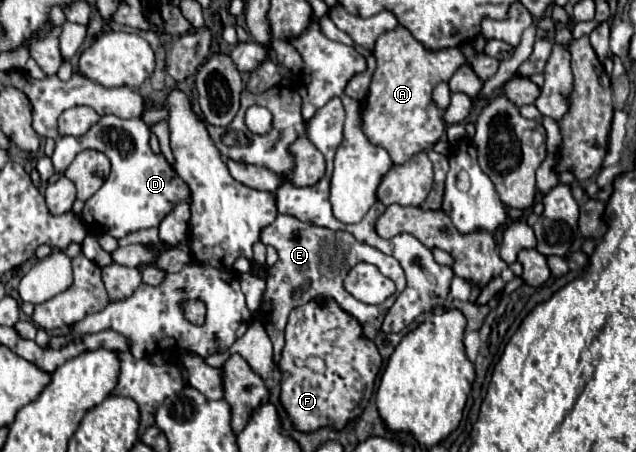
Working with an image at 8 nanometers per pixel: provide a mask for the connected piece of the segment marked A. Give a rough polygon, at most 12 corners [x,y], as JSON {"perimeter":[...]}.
{"perimeter":[[402,26],[376,40],[362,128],[394,164],[444,134],[438,82],[466,62]]}

